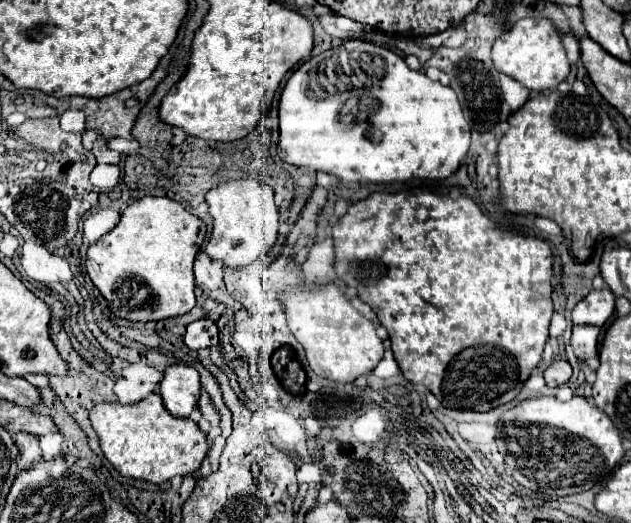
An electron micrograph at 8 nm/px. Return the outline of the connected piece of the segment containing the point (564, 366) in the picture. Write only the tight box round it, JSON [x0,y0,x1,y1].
[545,360,571,388]

